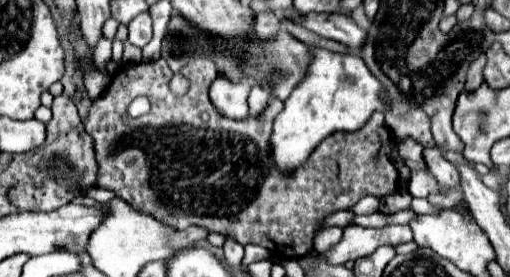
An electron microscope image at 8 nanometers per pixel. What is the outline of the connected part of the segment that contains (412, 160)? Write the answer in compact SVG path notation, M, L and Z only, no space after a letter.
M405 138L405 142L399 146L399 156L411 170L427 170L427 164L423 162L421 152L423 152L423 146L413 138Z

